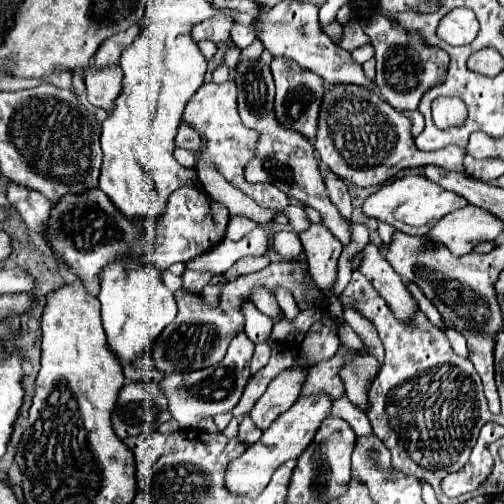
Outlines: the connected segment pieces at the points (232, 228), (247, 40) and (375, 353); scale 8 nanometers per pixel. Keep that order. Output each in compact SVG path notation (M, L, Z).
M237 215L231 217L228 222L226 237L228 239L234 239L234 241L238 241L238 239L242 239L248 231L252 231L256 227L256 223L246 216Z
M234 25L230 33L232 33L232 41L234 41L240 49L246 49L246 47L252 45L254 39L256 39L256 33L254 33L250 27L244 27L244 25Z
M346 309L344 321L358 333L358 337L362 339L362 343L366 343L360 353L362 353L362 355L368 355L368 357L374 357L374 359L378 361L378 365L380 365L379 369L381 369L382 361L384 361L384 347L382 347L382 341L378 339L376 329L372 327L372 323L366 321L360 313L356 313L356 311L352 311L352 309Z

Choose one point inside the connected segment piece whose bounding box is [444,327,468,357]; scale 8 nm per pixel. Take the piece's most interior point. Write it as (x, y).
(458, 342)

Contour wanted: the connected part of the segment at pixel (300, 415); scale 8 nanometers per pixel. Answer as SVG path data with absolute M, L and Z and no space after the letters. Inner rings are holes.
M310 395L310 397L300 397L286 413L282 413L270 429L262 433L262 437L250 445L240 457L228 463L226 475L224 475L224 485L232 495L246 495L246 497L258 497L260 491L266 487L274 471L290 461L298 459L298 455L308 447L308 443L314 439L316 429L320 427L322 419L330 413L330 399L324 395Z

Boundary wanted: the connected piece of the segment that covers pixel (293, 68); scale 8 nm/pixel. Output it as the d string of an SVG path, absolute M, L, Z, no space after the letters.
M276 57L270 65L274 81L276 81L276 99L274 99L274 111L276 119L282 123L282 127L290 127L290 131L302 131L308 139L314 141L316 135L316 117L320 109L320 101L324 95L324 85L318 75L314 75L308 69L302 69L298 63L286 59L286 57Z

